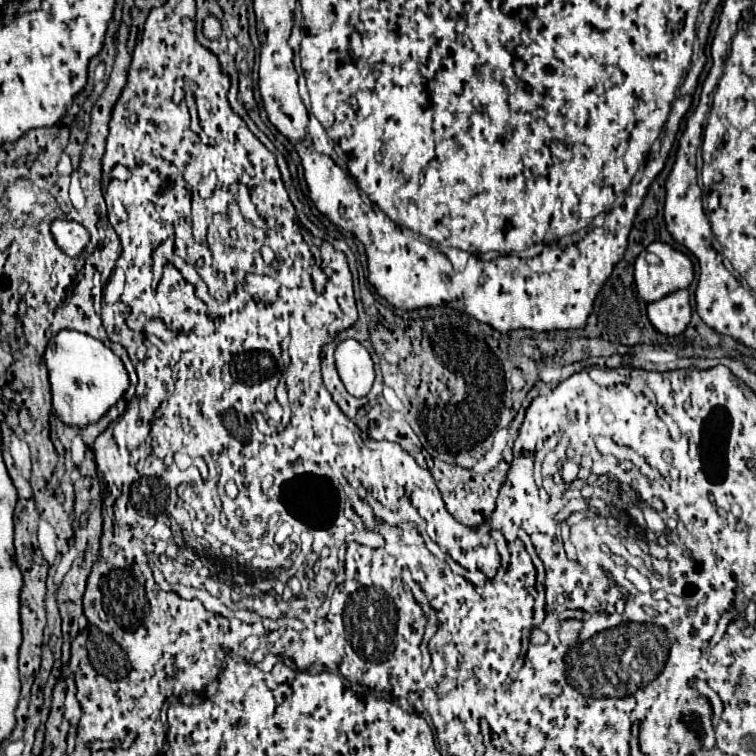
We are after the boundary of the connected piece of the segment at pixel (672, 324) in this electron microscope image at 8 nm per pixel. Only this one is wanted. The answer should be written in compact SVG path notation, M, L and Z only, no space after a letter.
M685 289L673 291L659 301L647 305L647 315L651 325L665 335L679 335L685 331L691 319L689 293Z

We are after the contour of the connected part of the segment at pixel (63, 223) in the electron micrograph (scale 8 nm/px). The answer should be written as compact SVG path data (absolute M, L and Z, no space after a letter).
M55 219L51 223L51 233L53 233L53 239L59 245L59 249L71 257L79 255L85 249L85 245L89 243L87 229L77 221Z

